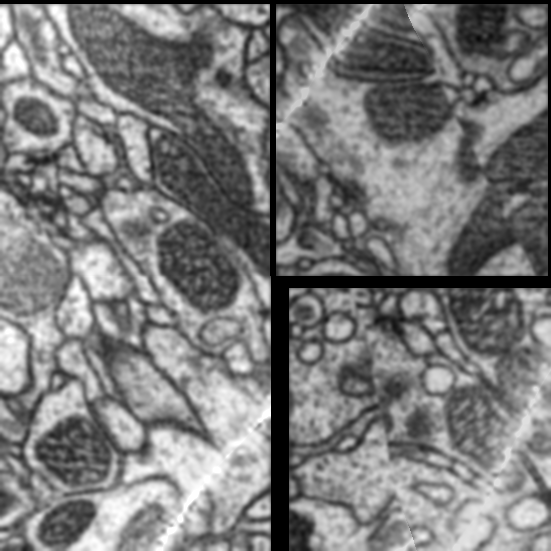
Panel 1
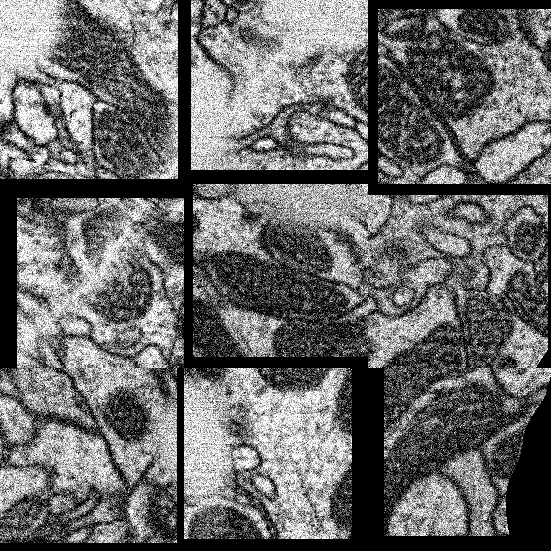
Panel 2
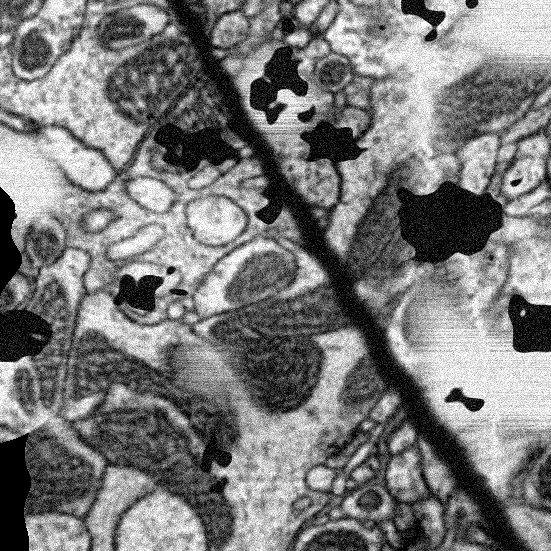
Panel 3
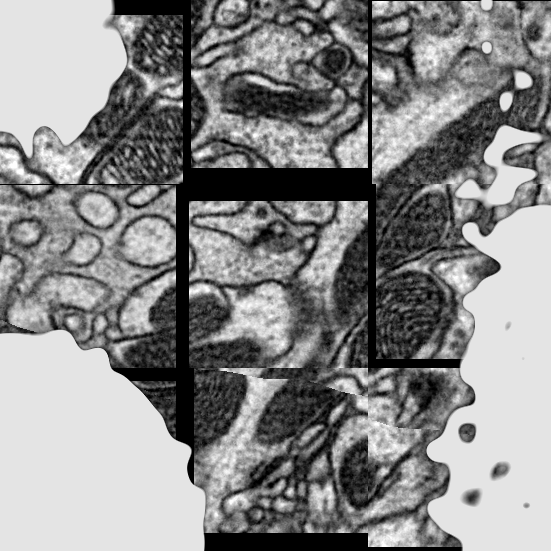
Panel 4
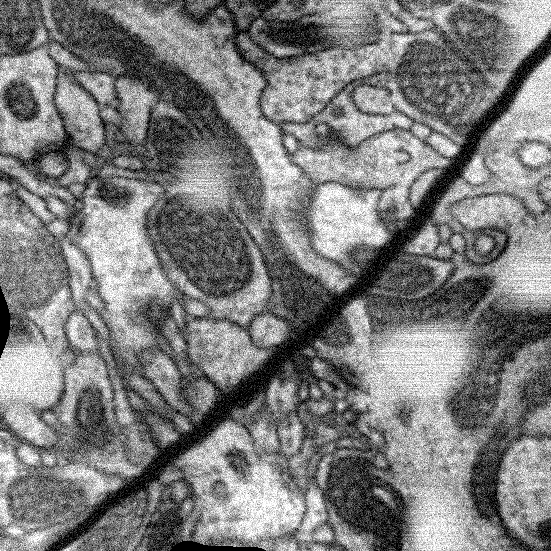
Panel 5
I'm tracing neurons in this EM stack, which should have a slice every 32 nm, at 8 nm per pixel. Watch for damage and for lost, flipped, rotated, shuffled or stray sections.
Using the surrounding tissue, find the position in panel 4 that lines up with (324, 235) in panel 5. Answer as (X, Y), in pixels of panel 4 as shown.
(278, 333)

